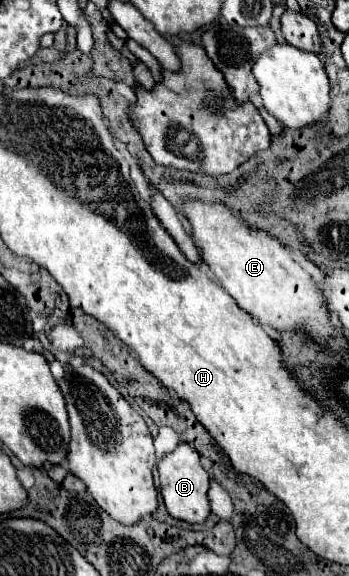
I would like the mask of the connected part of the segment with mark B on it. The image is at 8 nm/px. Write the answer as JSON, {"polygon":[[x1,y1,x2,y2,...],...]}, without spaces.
{"polygon":[[179,442,177,448,169,454,165,454,159,464,159,482,161,482,161,494,165,500,165,506,169,514,177,520,185,520,189,524,201,524,209,516,209,502,207,502,207,490,209,490,209,474,203,470,199,462,197,450,193,450,187,442]]}

